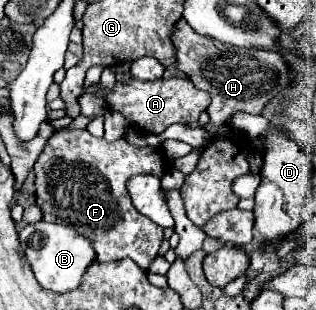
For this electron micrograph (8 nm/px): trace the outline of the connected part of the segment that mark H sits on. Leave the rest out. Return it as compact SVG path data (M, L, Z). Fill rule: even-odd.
M183 18L177 20L171 32L173 46L177 50L177 68L187 74L187 78L201 90L213 94L213 102L207 108L213 124L225 124L231 114L237 110L249 114L261 114L263 106L279 96L285 88L291 86L289 68L283 56L275 50L259 50L259 48L239 48L231 44L223 44L219 40L211 40L199 32L195 32Z

